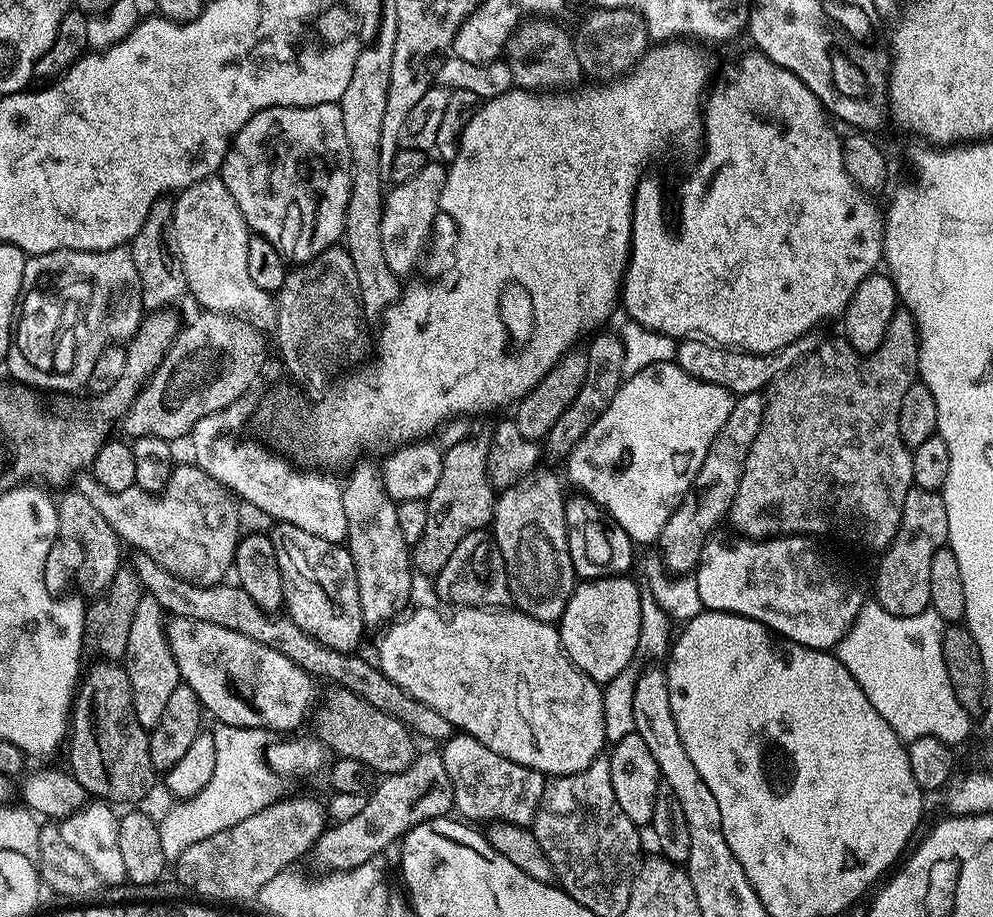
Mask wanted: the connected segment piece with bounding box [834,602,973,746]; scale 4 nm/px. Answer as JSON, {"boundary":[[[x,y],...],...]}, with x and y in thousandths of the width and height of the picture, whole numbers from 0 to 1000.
{"boundary":[[[871,656],[862,674],[866,698],[861,688],[853,689],[842,703],[840,713],[848,726],[856,731],[860,744],[868,748],[868,757],[876,761],[876,770],[896,787],[896,796],[911,809],[940,803],[959,812],[959,805],[963,803],[963,814],[970,812],[979,798],[980,782],[971,773],[969,766],[961,761],[961,748],[957,748],[957,735],[953,735],[953,722],[949,718],[949,691],[953,677],[938,661],[928,670],[901,672],[881,656]]]}

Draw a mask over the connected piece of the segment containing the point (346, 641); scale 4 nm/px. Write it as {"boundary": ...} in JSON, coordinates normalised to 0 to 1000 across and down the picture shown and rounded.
{"boundary":[[[279,570],[277,575],[272,583],[276,604],[280,604],[280,622],[284,626],[286,644],[285,662],[290,675],[324,700],[324,704],[358,712],[369,682],[363,672],[359,623],[349,597],[345,592],[337,593],[328,587],[320,587],[320,582],[308,582],[308,578],[300,578],[300,574]]]}

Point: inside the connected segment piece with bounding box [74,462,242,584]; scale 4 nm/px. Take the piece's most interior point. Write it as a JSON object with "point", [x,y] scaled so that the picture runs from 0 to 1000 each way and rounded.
{"point":[191,576]}

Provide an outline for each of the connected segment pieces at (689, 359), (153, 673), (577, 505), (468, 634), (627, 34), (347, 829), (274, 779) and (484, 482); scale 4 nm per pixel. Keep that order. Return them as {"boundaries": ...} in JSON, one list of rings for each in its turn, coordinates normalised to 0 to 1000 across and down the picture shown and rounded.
{"boundaries":[[[[822,360],[813,362],[811,366],[804,369],[787,384],[778,384],[772,388],[727,379],[708,369],[689,369],[682,374],[680,396],[684,397],[691,408],[709,418],[730,423],[732,427],[737,429],[738,433],[750,432],[756,427],[772,424],[782,410],[787,410],[791,403],[804,396],[808,389],[815,388],[828,374],[826,364]]],[[[142,649],[139,662],[135,664],[123,723],[131,744],[133,769],[139,787],[144,794],[151,796],[157,791],[159,783],[163,783],[163,774],[171,757],[175,757],[175,752],[183,745],[179,726],[175,722],[175,713],[169,703],[167,668],[151,649]]],[[[576,539],[568,546],[568,564],[572,575],[574,613],[584,632],[601,632],[611,628],[626,628],[636,615],[636,589],[613,565],[608,555],[601,552],[593,541]]],[[[462,661],[451,665],[451,668],[442,667],[439,663],[423,663],[420,667],[412,666],[402,674],[396,675],[386,686],[388,689],[384,691],[383,703],[379,707],[378,723],[385,735],[393,744],[399,745],[408,755],[409,759],[416,759],[421,766],[428,767],[433,773],[440,775],[441,779],[449,783],[450,787],[453,787],[459,796],[462,796],[466,802],[477,804],[481,809],[485,809],[485,814],[497,818],[497,822],[506,822],[506,827],[514,827],[514,831],[522,831],[526,835],[537,838],[539,842],[547,842],[556,848],[573,846],[579,842],[590,840],[590,835],[597,833],[610,816],[608,806],[608,757],[605,747],[600,746],[589,733],[584,733],[576,725],[575,718],[568,711],[568,706],[564,699],[564,686],[559,679],[551,680],[545,676],[539,676],[523,665],[508,666],[512,665],[465,663]]],[[[602,9],[591,14],[584,36],[579,36],[580,62],[585,80],[596,89],[615,89],[632,82],[655,51],[653,29],[644,13],[634,9]]],[[[424,819],[409,840],[387,846],[384,852],[356,892],[327,902],[316,926],[320,945],[340,951],[366,947],[382,929],[389,928],[395,919],[398,921],[417,901],[450,891],[456,884],[453,844],[449,844],[442,819]]],[[[223,788],[217,793],[211,799],[219,822],[211,851],[203,862],[189,871],[175,876],[177,878],[165,891],[160,891],[163,927],[170,940],[178,938],[188,925],[195,923],[195,918],[203,918],[220,909],[220,905],[240,901],[244,892],[260,888],[260,883],[272,879],[287,867],[287,847],[270,834],[267,824],[272,810],[271,799],[267,795],[228,792]]],[[[472,478],[459,486],[446,490],[447,503],[441,530],[431,541],[431,564],[425,577],[425,587],[414,594],[413,614],[420,625],[437,630],[453,611],[457,595],[469,582],[490,577],[499,556],[501,538],[491,525],[491,480]]]]}

